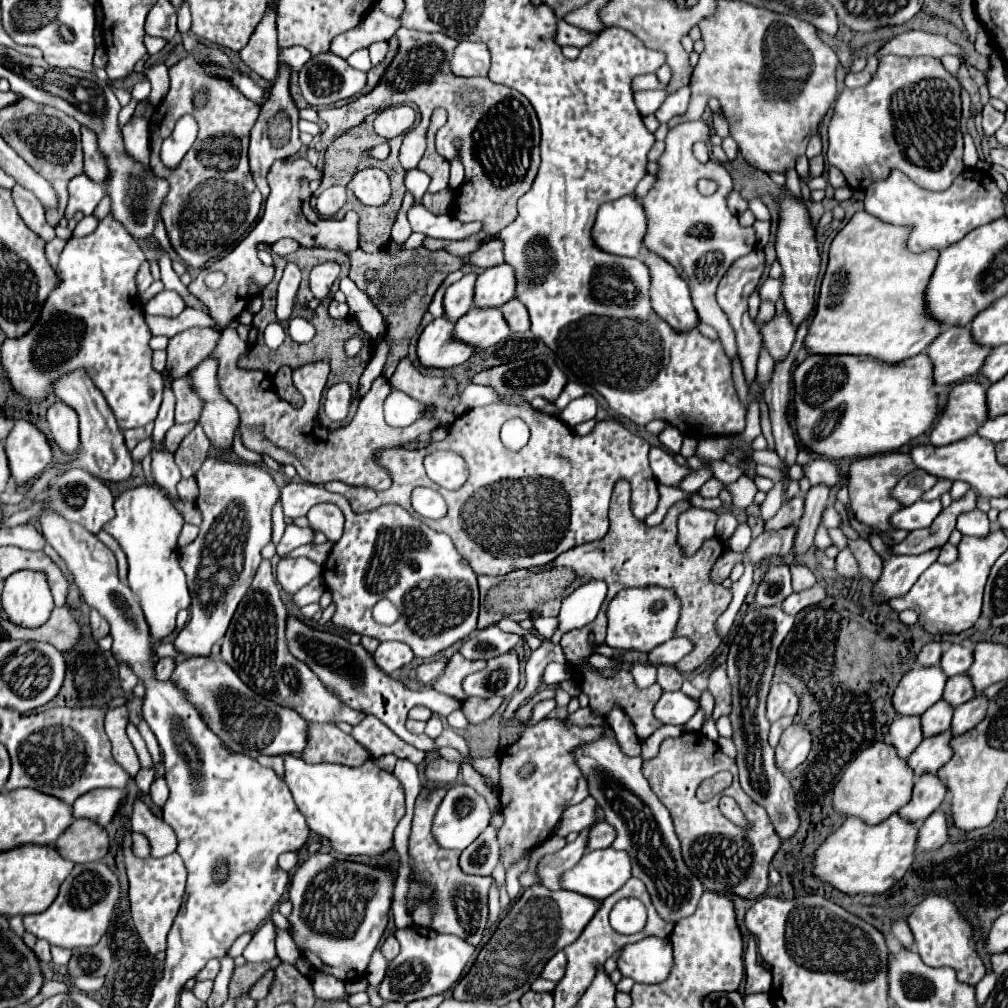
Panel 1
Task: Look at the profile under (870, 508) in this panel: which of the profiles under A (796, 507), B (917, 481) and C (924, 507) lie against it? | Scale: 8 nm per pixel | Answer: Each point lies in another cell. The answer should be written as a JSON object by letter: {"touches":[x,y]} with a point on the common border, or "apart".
{"A":"apart","B":{"touches":[897,483]},"C":{"touches":[891,518]}}

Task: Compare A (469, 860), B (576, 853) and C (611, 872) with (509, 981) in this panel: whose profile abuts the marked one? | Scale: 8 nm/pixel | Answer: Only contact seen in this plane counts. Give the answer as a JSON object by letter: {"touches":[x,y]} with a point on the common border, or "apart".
{"A":"apart","B":{"touches":[549,888]},"C":{"touches":[582,894]}}

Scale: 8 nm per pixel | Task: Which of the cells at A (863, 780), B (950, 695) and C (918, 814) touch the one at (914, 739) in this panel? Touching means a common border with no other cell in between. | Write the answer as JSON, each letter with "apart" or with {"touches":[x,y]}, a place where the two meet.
{"A":{"touches":[896,750]},"B":"apart","C":"apart"}

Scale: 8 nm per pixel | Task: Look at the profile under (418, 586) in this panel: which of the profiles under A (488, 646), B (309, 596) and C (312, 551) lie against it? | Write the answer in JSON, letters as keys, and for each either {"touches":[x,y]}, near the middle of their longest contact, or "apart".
{"A":{"touches":[469,635]},"B":{"touches":[323,582]},"C":{"touches":[329,554]}}

